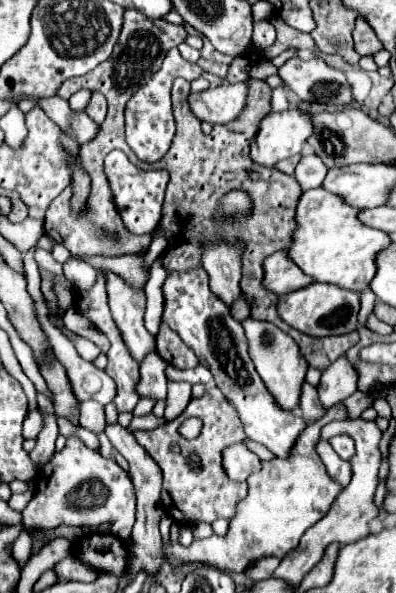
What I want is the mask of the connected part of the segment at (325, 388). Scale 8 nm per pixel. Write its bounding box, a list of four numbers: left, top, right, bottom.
[317,356,357,408]

